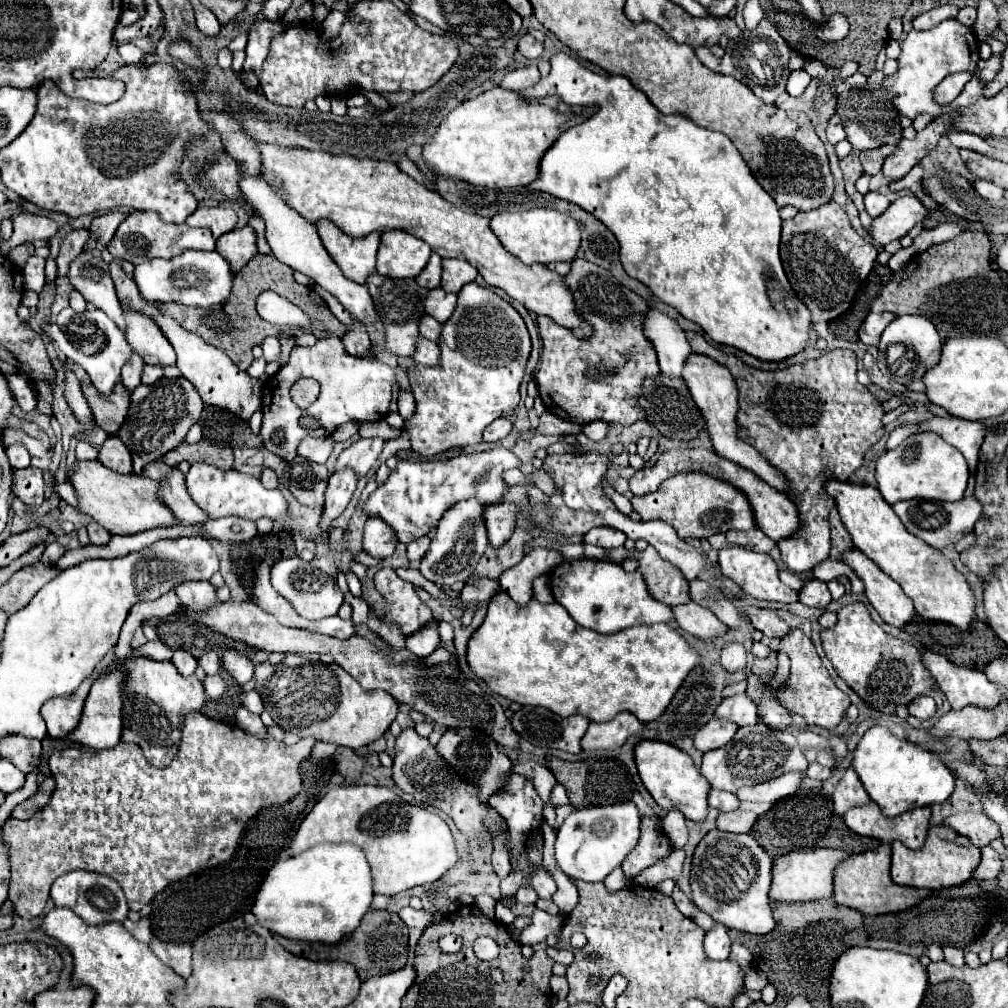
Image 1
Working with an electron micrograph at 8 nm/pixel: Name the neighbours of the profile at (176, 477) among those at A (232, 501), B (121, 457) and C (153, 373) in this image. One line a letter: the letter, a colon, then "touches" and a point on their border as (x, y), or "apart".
A: touches (194, 501)
B: apart
C: apart

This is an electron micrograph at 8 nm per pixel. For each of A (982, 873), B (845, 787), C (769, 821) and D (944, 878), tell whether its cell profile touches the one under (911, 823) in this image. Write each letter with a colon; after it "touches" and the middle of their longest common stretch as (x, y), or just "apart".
A: apart
B: touches (855, 807)
C: touches (857, 833)
D: touches (911, 847)

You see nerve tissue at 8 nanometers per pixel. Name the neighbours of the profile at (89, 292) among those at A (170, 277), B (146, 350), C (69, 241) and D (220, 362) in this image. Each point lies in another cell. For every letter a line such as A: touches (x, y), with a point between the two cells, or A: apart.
A: apart
B: touches (123, 316)
C: touches (72, 261)
D: touches (114, 285)

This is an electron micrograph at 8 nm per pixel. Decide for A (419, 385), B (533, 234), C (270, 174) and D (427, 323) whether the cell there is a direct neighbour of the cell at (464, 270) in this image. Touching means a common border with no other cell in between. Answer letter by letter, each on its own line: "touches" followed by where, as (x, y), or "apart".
A: touches (465, 285)
B: apart
C: touches (463, 259)
D: apart

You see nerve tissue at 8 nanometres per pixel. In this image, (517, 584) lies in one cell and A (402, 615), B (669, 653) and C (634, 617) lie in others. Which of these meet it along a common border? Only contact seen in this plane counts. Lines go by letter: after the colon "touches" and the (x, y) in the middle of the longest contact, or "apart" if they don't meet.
A: apart
B: touches (514, 600)
C: touches (555, 567)

